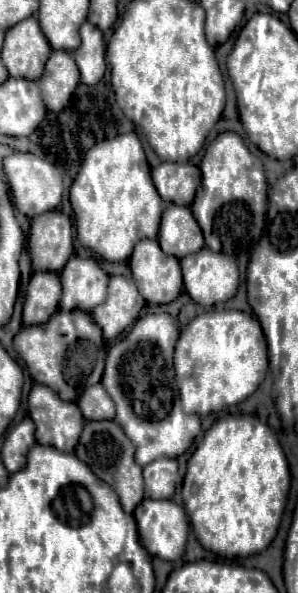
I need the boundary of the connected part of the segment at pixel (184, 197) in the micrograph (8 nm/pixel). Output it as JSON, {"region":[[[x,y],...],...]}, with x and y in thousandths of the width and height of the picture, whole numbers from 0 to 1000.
{"region":[[[540,273],[527,283],[513,283],[520,317],[554,341],[634,347],[641,337],[654,334],[668,304],[674,290],[648,277]]]}

